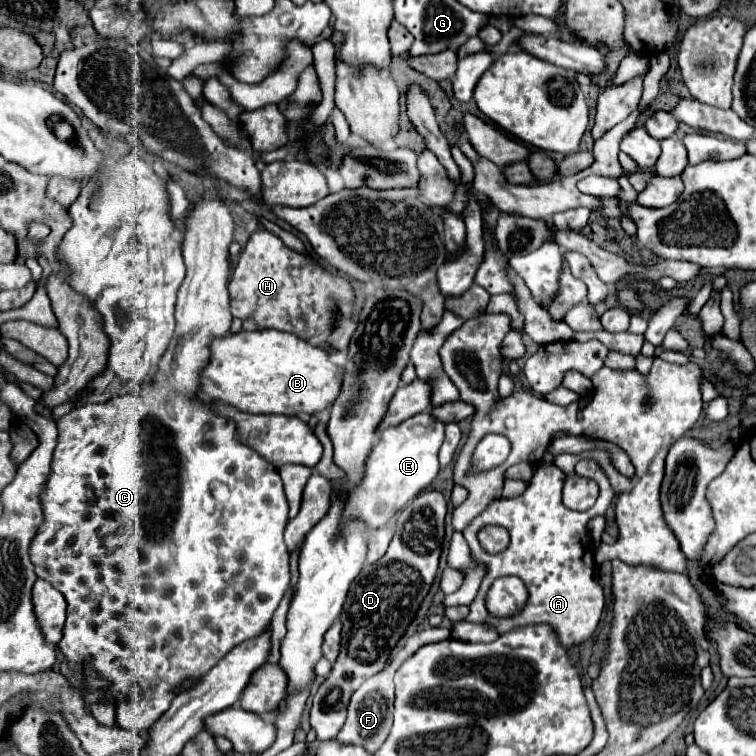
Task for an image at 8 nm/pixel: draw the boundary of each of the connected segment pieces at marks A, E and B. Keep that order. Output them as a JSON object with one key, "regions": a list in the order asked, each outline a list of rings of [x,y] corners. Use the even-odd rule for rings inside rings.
{"regions":[[[[580,460],[576,464],[576,474],[592,478],[600,488],[596,504],[586,512],[572,512],[562,504],[562,470],[550,464],[536,468],[532,476],[532,486],[528,486],[526,494],[518,496],[516,500],[498,498],[490,502],[490,506],[462,530],[470,546],[470,554],[474,554],[474,558],[478,558],[482,566],[486,566],[486,576],[482,578],[480,590],[474,602],[470,604],[470,614],[464,620],[472,624],[492,626],[500,636],[510,632],[512,628],[522,628],[530,624],[548,624],[552,626],[552,630],[558,636],[558,642],[566,650],[582,644],[596,630],[604,606],[604,594],[602,586],[594,580],[594,542],[590,542],[590,538],[586,536],[586,522],[608,510],[608,506],[614,500],[614,492],[600,466],[592,460]],[[486,524],[500,524],[510,532],[510,546],[504,552],[488,554],[478,544],[476,534]],[[508,574],[524,580],[528,588],[528,604],[514,618],[498,620],[488,616],[484,596],[494,578]]],[[[428,412],[416,414],[414,418],[408,418],[406,422],[398,424],[398,426],[386,428],[382,432],[378,444],[370,452],[370,458],[366,460],[366,478],[362,478],[362,482],[358,482],[358,486],[354,486],[354,494],[350,494],[350,502],[346,504],[344,518],[362,518],[362,522],[366,522],[366,526],[370,526],[370,530],[382,528],[398,510],[402,510],[418,492],[422,492],[426,486],[430,486],[430,482],[436,478],[436,474],[440,470],[438,450],[440,450],[442,442],[444,442],[444,422],[438,422]]],[[[240,330],[236,334],[226,334],[222,338],[214,338],[210,344],[210,362],[202,368],[200,376],[200,394],[214,402],[224,402],[240,412],[248,414],[286,414],[296,416],[300,412],[316,414],[326,410],[340,392],[338,366],[330,362],[328,352],[320,346],[314,346],[294,334],[280,330]]]]}

